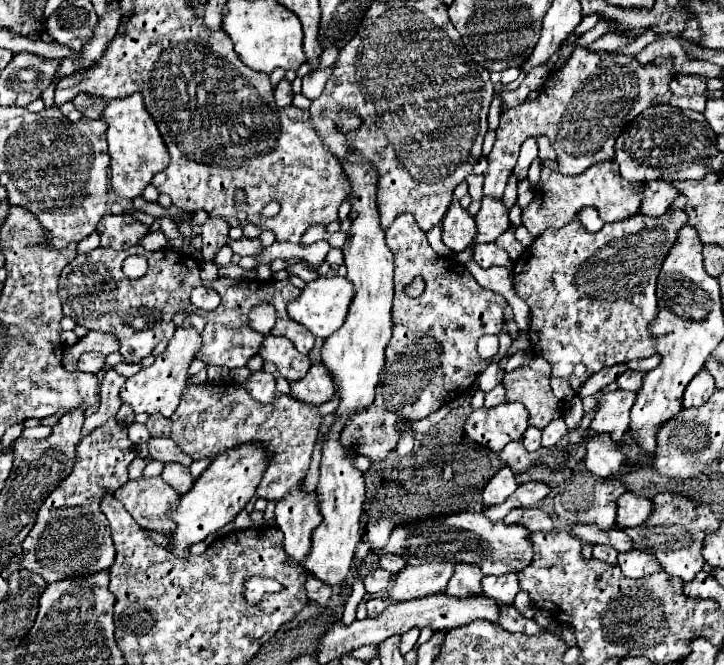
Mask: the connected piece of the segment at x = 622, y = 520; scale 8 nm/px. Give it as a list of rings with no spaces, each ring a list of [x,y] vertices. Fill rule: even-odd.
[[[626,491],[618,499],[618,513],[616,513],[616,523],[620,527],[636,527],[642,525],[652,511],[652,501],[644,497],[636,497],[634,493]]]

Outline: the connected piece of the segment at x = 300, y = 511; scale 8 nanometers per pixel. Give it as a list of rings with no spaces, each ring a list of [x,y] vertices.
[[[300,485],[292,495],[284,495],[276,503],[276,525],[284,533],[286,553],[300,563],[310,549],[310,535],[320,525],[320,511],[316,507],[316,491],[308,493]]]

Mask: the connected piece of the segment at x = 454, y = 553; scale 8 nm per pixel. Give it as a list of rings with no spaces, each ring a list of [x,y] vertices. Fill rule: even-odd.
[[[456,513],[448,519],[428,519],[398,525],[392,531],[386,547],[372,549],[372,553],[394,553],[408,559],[408,565],[462,561],[478,565],[484,575],[504,575],[508,571],[520,571],[532,561],[532,545],[528,535],[528,529],[518,525],[506,525],[502,521],[492,525],[482,513]]]

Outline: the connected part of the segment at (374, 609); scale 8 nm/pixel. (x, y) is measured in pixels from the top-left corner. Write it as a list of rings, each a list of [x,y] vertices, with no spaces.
[[[372,597],[366,603],[366,607],[368,607],[368,617],[376,617],[376,615],[380,615],[388,607],[388,603],[386,603],[384,597]]]

